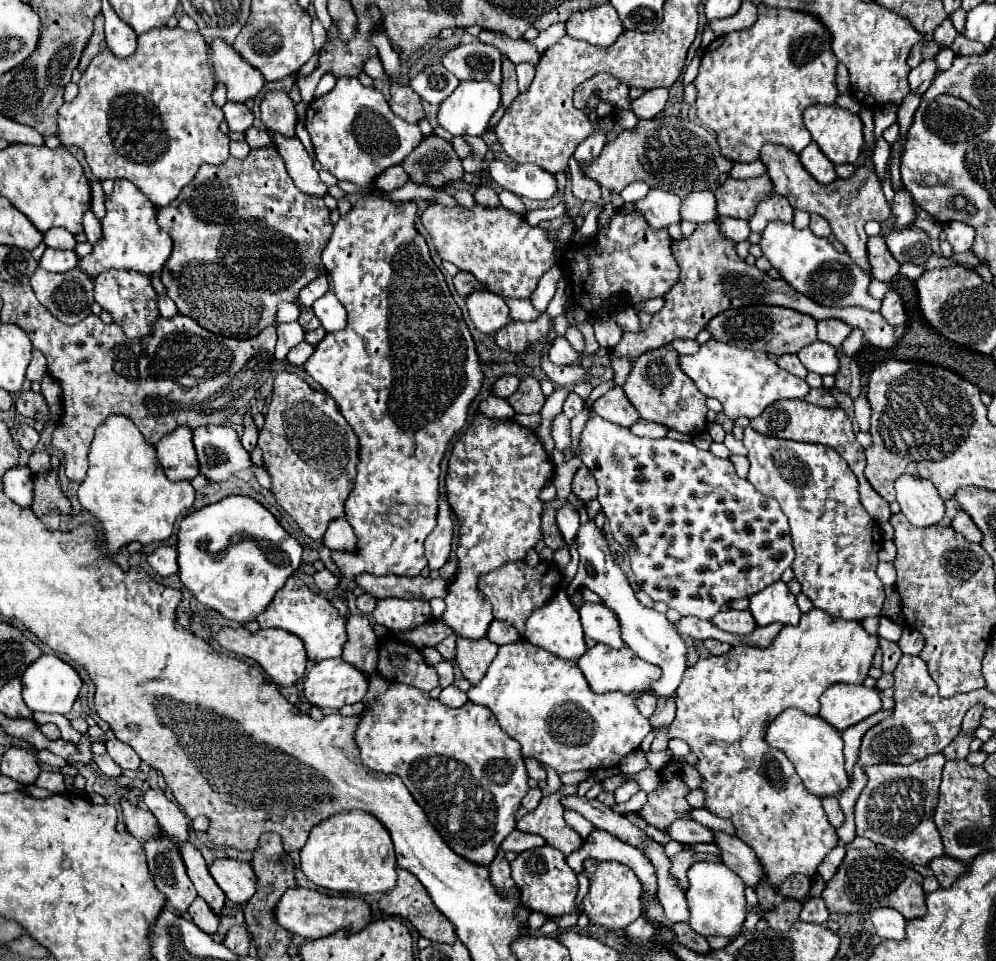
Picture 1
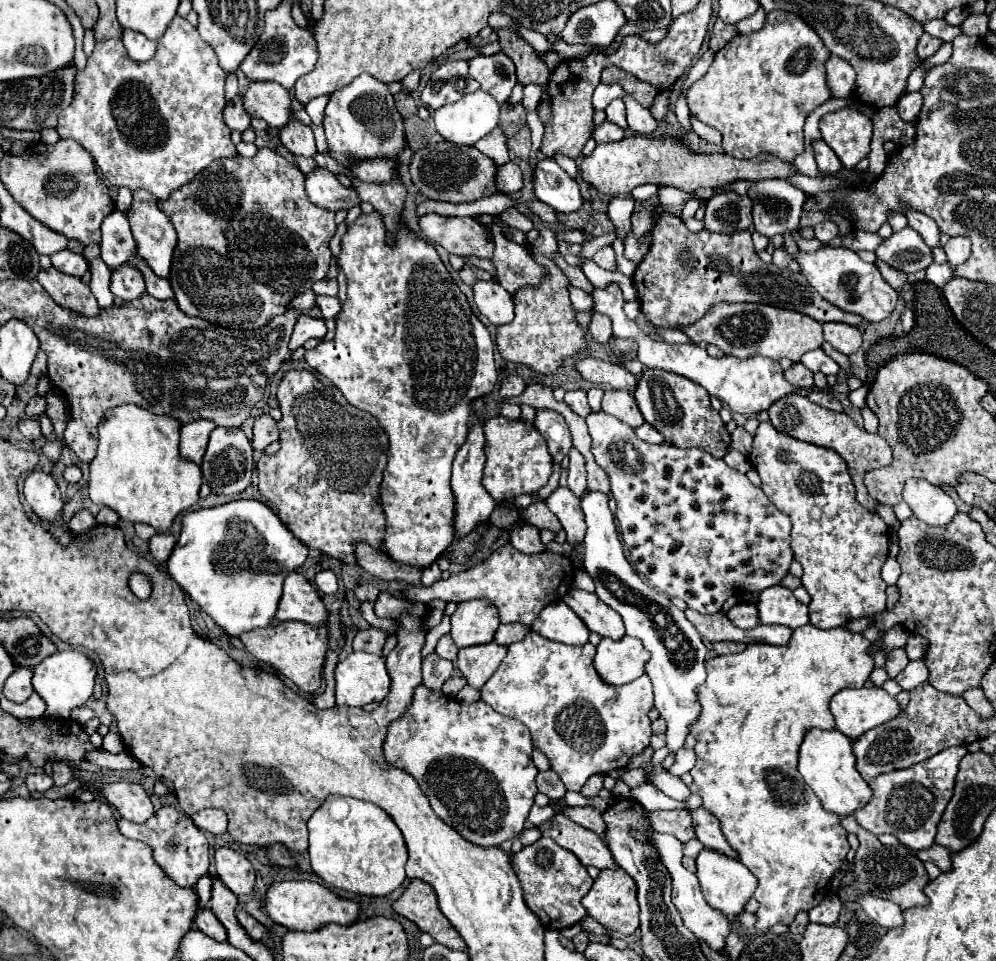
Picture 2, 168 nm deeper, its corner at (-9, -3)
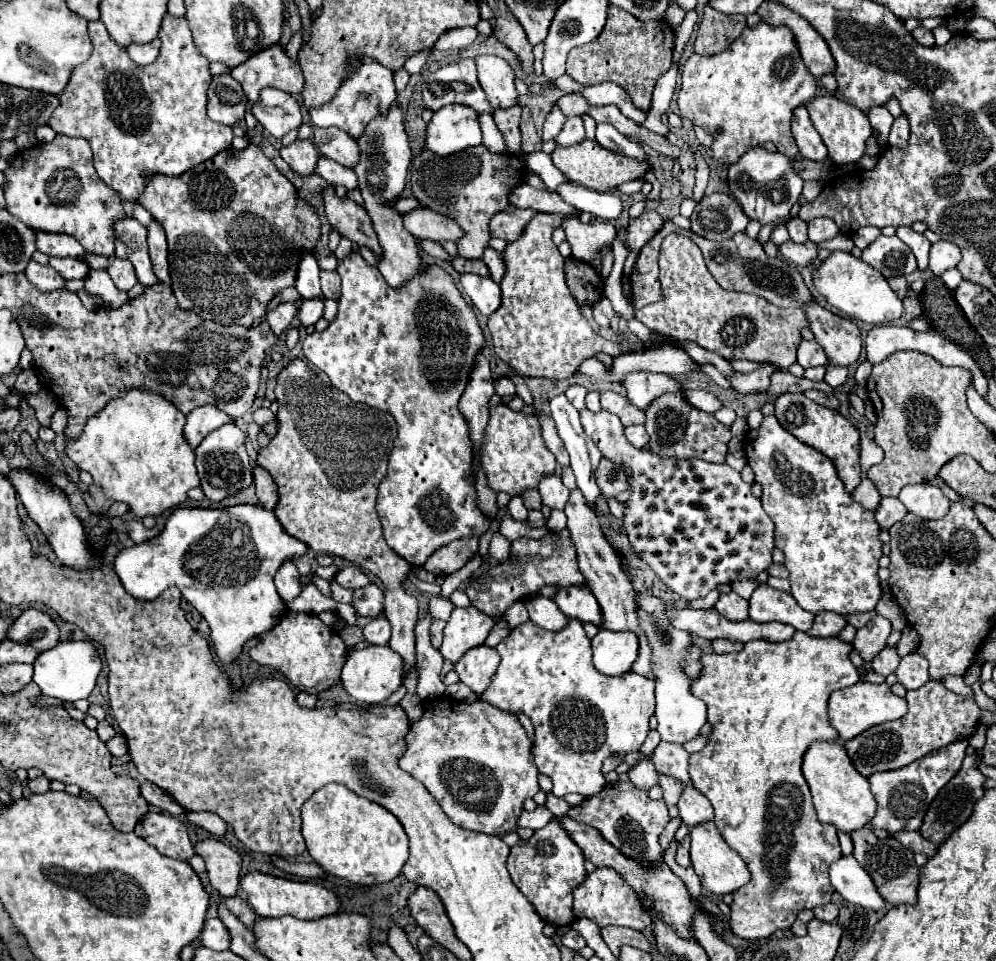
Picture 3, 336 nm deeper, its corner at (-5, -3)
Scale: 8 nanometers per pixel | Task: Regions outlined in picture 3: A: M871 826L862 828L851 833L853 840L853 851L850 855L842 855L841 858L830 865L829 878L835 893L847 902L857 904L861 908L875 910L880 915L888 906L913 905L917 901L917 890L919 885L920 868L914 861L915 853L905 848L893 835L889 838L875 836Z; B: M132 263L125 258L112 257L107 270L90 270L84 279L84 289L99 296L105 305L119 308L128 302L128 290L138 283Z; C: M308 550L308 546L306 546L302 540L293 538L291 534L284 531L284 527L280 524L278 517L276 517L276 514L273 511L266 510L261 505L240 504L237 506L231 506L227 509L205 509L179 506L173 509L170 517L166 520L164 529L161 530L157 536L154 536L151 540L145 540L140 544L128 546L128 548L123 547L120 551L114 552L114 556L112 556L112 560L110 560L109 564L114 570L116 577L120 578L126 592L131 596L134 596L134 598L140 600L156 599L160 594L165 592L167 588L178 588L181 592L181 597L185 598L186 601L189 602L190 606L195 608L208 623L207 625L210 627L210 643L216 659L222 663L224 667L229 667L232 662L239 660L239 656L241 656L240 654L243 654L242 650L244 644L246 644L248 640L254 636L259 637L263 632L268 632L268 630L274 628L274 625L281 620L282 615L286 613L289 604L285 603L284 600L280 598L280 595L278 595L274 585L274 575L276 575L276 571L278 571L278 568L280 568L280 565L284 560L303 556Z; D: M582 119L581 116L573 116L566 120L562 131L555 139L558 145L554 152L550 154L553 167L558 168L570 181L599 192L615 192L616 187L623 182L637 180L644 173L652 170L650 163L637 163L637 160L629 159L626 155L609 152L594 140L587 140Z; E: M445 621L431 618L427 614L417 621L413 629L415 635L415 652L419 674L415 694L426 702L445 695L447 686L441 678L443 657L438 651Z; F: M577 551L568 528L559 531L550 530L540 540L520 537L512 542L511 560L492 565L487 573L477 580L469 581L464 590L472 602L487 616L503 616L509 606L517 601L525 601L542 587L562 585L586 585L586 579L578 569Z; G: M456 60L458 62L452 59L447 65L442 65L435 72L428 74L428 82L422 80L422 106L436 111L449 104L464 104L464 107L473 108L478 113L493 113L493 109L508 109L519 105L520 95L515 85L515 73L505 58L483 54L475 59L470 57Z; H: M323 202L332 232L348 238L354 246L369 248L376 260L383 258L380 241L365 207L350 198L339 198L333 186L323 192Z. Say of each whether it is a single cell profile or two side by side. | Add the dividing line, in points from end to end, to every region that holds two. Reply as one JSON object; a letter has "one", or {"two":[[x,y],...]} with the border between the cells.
{"A":{"two":[[852,853],[855,860],[871,877],[875,889],[888,905]]},"B":{"two":[[107,270],[111,281],[119,289],[126,291]]},"C":"one","D":{"two":[[585,139],[572,145],[558,145]]},"E":{"two":[[433,619],[429,624],[429,637],[430,641],[437,648]]},"F":"one","G":{"two":[[475,59],[476,76],[479,85],[493,108]]},"H":"one"}

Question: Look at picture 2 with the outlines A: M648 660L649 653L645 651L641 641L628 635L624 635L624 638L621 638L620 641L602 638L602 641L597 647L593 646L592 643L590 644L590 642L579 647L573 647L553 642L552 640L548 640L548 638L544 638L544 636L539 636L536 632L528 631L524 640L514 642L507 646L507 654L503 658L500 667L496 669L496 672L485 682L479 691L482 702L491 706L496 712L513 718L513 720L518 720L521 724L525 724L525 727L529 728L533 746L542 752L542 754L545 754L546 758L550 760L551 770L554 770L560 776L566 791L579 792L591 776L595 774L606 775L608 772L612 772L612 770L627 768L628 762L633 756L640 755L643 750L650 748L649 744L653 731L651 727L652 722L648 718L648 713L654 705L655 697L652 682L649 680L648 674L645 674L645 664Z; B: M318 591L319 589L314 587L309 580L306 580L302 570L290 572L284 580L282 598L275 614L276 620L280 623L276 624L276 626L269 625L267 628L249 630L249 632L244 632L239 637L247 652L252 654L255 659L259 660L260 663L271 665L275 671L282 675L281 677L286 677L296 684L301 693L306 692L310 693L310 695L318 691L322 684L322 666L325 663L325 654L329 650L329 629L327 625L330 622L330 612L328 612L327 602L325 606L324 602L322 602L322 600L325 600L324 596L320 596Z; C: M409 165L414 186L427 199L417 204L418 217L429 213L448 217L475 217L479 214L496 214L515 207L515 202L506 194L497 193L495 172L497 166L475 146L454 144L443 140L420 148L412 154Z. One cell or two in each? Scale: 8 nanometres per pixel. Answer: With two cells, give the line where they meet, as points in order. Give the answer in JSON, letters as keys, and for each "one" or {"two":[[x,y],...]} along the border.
{"A":{"two":[[595,647],[592,658],[593,667],[595,672],[608,684],[621,685],[644,674]]},"B":{"two":[[280,622],[293,620],[295,622],[305,622],[314,627],[326,626]]},"C":{"two":[[496,193],[469,202],[427,199]]}}

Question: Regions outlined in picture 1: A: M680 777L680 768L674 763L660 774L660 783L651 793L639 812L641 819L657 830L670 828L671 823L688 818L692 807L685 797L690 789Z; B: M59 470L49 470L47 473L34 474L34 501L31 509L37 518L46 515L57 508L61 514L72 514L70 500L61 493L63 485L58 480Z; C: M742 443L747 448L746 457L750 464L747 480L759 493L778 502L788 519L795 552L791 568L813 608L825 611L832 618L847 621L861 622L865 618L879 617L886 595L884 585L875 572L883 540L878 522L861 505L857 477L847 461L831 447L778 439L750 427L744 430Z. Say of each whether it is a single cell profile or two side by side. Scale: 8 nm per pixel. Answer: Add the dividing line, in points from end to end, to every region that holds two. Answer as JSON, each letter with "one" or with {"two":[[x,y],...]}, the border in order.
{"A":"one","B":"one","C":"one"}

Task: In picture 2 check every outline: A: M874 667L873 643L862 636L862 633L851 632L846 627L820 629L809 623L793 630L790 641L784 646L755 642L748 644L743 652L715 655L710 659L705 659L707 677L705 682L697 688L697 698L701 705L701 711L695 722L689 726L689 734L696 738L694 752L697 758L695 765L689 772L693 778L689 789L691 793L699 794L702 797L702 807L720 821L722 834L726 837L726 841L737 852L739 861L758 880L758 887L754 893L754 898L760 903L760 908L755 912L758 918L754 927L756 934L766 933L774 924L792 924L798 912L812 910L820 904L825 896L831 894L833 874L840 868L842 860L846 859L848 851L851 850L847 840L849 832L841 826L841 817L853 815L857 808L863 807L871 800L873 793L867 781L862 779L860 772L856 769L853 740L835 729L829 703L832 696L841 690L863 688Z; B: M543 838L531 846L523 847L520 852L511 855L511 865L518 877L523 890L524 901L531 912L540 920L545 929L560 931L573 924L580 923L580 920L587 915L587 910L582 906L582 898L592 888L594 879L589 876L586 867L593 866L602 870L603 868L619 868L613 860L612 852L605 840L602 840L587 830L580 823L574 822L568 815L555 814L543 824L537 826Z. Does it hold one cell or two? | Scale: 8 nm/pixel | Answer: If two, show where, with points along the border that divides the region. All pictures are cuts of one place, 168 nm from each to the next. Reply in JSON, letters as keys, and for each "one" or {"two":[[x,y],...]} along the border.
{"A":{"two":[[834,729],[812,726],[803,734],[798,748],[797,771],[823,806],[841,816]]},"B":{"two":[[543,837],[550,837],[561,847],[568,849],[585,867]]}}

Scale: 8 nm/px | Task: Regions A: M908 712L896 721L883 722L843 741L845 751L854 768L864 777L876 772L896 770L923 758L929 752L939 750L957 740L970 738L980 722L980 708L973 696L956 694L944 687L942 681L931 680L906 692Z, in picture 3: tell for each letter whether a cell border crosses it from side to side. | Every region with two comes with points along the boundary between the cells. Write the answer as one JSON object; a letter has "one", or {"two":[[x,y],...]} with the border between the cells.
{"A":"one"}

